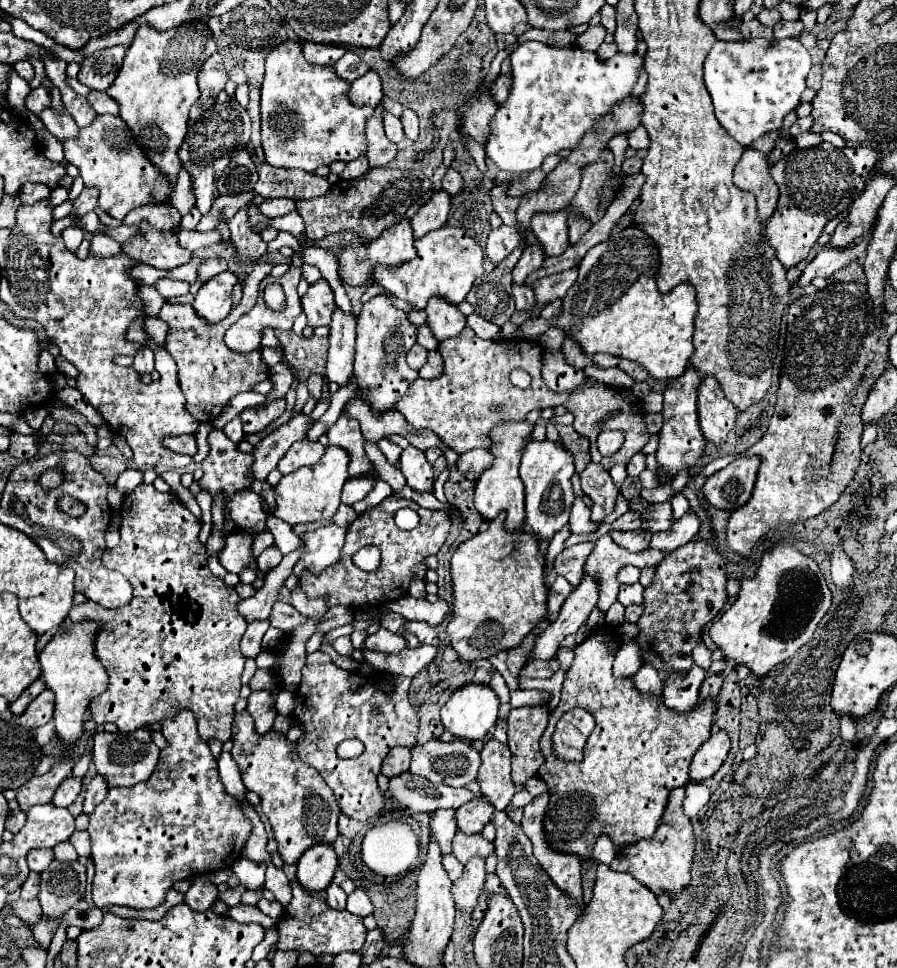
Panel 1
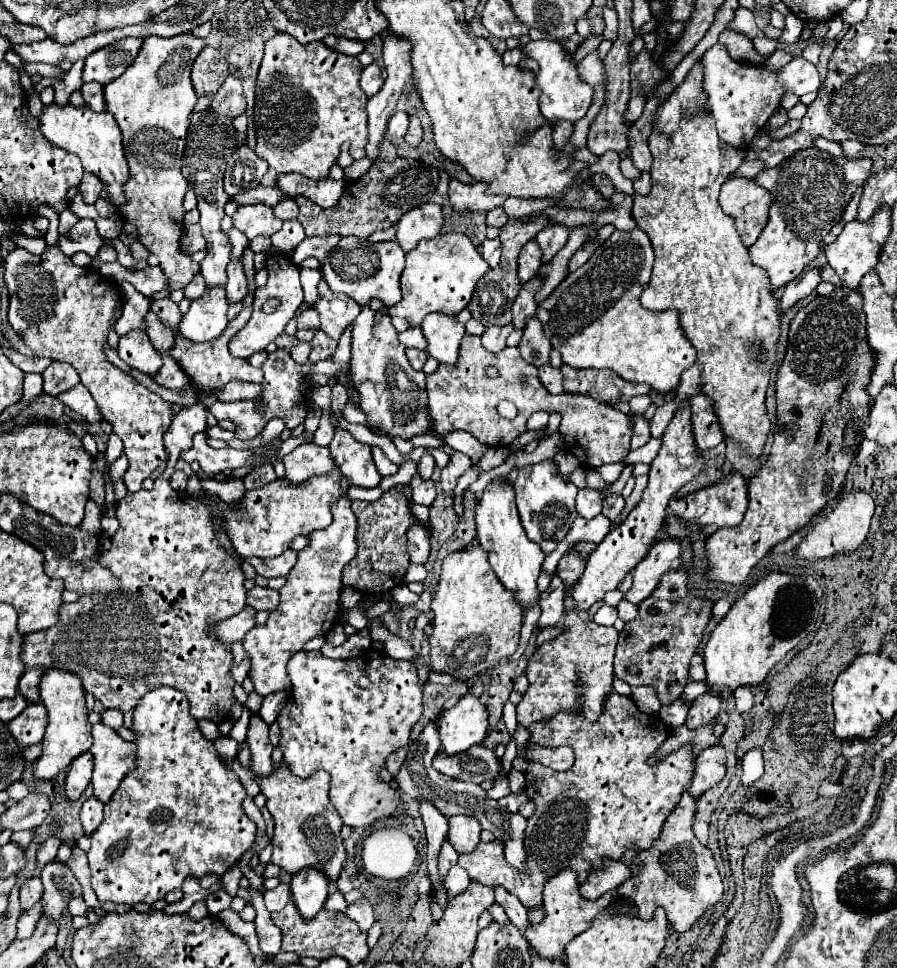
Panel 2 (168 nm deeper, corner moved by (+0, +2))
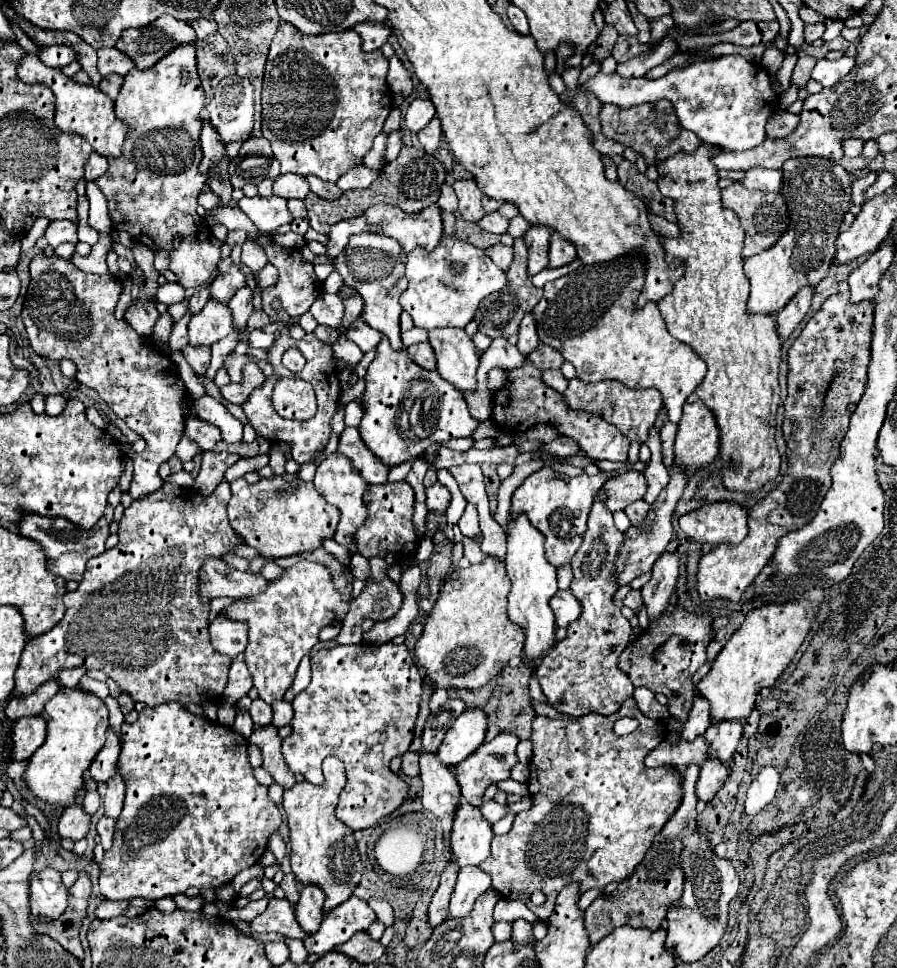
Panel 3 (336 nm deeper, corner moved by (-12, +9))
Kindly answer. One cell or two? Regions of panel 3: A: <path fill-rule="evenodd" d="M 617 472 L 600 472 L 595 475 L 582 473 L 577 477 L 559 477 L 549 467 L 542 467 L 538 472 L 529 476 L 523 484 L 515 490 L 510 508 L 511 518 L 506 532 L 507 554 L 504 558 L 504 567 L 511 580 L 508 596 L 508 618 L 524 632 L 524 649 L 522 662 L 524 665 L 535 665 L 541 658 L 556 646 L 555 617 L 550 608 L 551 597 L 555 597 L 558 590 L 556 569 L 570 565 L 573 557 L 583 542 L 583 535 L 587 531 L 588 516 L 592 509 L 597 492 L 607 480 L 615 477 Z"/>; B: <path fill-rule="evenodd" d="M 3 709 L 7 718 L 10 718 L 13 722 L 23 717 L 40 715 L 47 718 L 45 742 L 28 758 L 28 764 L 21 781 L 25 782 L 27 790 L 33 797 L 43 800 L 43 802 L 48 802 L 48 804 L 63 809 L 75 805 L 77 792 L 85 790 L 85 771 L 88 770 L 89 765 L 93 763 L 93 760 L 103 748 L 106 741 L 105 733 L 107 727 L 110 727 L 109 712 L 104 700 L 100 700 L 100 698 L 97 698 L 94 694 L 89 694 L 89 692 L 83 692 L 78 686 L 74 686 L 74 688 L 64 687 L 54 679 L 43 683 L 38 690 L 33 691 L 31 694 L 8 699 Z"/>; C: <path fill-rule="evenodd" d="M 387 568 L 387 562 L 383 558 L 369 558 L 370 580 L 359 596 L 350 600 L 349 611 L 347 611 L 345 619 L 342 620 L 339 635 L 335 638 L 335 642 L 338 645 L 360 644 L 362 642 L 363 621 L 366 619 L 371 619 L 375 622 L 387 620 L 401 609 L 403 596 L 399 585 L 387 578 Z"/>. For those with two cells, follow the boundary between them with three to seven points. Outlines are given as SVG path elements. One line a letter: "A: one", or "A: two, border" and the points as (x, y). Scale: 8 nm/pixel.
A: two, border (511, 518), (522, 513), (543, 536), (544, 557), (555, 569)
B: two, border (64, 687), (43, 706), (43, 714)
C: one

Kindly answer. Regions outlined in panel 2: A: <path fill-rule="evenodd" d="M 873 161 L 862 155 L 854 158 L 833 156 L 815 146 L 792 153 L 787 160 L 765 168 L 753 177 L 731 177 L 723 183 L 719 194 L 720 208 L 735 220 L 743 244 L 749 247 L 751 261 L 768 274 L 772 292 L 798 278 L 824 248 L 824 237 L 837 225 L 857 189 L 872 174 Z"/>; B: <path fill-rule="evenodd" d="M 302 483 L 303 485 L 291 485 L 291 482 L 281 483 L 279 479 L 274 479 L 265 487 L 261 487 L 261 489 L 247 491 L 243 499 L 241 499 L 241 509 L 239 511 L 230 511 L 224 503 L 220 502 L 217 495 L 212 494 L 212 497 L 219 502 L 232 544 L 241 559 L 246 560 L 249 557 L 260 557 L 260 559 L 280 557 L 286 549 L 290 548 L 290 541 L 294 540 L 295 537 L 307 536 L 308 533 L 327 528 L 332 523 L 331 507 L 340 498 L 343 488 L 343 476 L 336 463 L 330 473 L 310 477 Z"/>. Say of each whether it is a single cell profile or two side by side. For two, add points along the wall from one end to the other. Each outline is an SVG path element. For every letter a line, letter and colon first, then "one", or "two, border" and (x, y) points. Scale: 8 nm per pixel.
A: two, border (754, 178), (769, 194), (771, 204), (766, 224), (750, 247)
B: one

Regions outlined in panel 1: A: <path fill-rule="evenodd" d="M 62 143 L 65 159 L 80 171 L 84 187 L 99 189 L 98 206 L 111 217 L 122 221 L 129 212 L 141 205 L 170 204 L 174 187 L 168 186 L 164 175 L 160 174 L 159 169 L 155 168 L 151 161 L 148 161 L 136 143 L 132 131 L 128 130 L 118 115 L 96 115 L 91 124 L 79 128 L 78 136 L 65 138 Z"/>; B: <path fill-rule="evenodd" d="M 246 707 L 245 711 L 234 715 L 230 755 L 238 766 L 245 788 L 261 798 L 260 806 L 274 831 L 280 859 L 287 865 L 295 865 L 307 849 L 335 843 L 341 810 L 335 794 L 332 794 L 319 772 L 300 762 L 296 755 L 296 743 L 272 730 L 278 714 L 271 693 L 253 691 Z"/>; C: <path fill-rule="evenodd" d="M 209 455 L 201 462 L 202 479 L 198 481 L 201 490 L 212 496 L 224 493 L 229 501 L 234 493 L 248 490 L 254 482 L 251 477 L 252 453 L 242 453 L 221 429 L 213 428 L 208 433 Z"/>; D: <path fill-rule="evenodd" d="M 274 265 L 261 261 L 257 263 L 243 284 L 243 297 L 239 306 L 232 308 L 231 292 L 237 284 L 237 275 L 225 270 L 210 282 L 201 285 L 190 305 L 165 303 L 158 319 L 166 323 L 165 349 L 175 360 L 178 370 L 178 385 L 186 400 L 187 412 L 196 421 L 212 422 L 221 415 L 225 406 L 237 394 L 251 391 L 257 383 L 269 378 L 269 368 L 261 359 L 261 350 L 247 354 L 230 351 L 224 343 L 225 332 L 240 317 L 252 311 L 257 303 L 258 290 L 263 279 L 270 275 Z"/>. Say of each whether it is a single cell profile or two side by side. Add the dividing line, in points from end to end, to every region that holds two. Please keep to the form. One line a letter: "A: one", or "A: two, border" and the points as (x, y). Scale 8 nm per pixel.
A: one
B: two, border (247, 710), (247, 713), (252, 718), (254, 730), (257, 733), (265, 734), (272, 730)
C: one
D: two, border (190, 304), (193, 311), (209, 325), (221, 321), (232, 308)

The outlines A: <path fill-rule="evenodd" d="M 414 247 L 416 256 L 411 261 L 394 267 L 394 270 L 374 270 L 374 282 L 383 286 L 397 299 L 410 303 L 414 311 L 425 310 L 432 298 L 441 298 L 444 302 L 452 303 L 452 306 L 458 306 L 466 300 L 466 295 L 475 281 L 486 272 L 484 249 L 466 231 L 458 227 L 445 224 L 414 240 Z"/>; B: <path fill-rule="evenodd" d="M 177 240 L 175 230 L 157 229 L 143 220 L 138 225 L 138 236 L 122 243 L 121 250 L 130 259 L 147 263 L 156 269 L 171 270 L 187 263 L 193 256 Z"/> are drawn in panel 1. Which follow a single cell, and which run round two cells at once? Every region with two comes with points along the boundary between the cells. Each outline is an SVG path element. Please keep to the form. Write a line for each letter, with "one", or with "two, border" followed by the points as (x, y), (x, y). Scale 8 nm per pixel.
A: one
B: one

